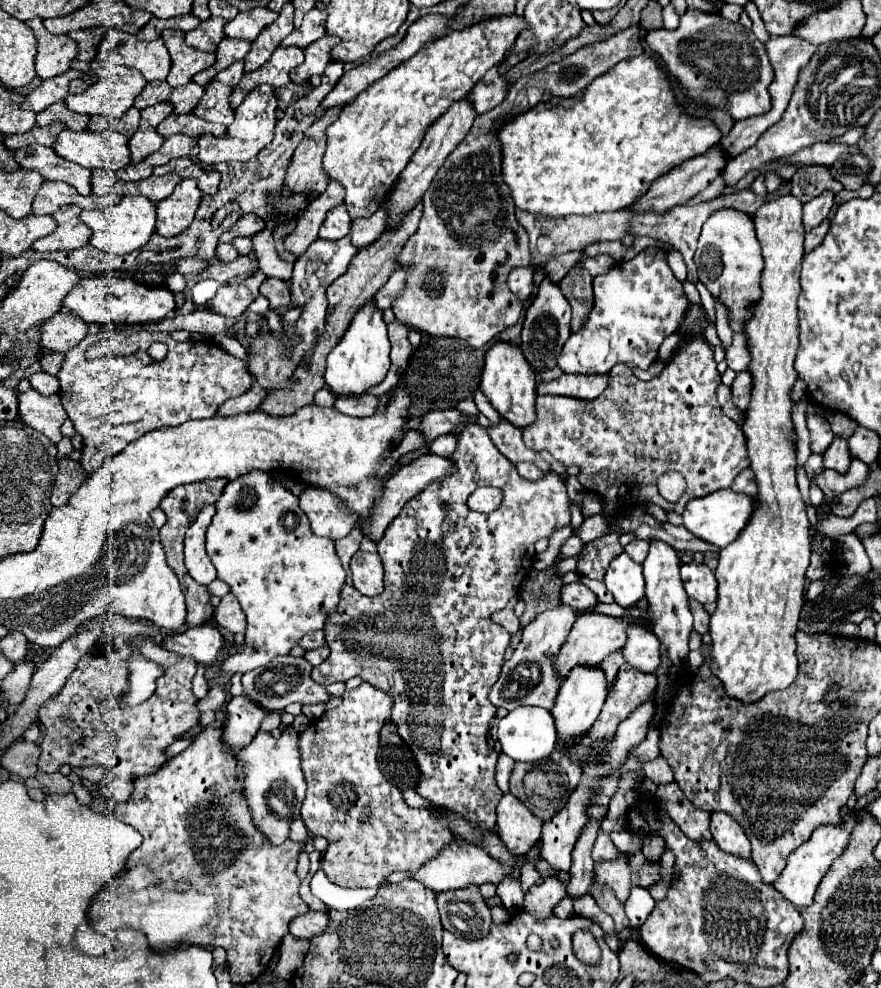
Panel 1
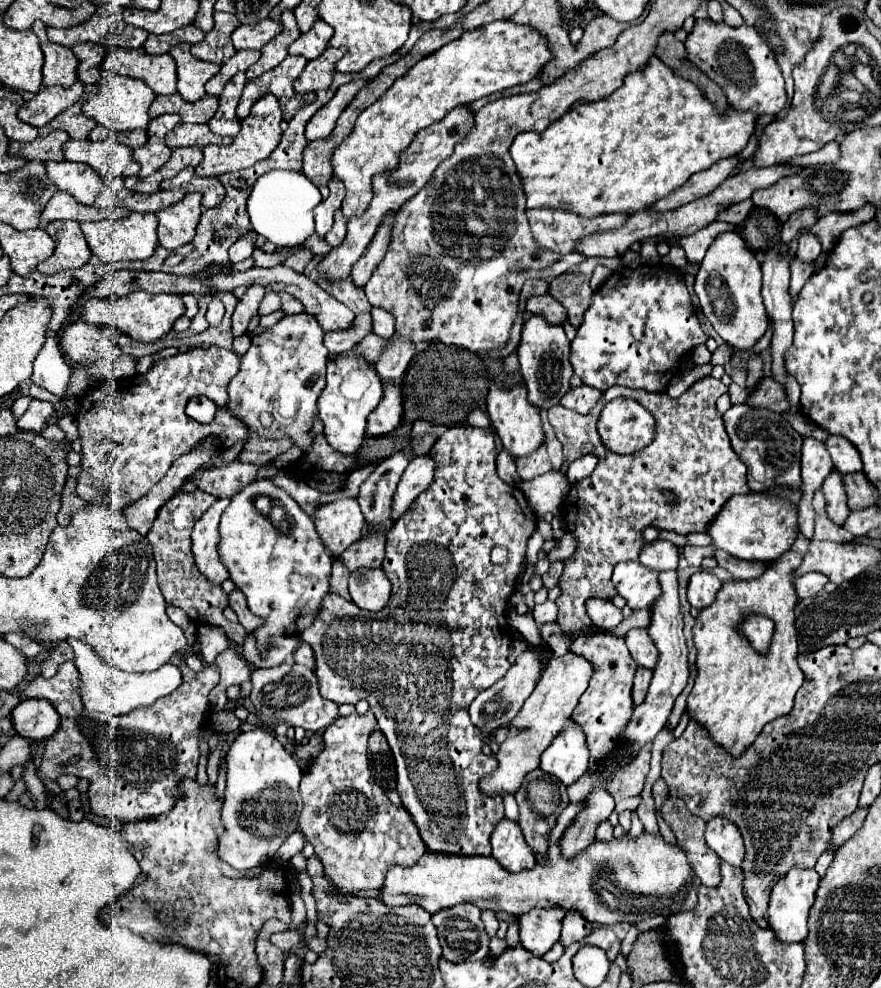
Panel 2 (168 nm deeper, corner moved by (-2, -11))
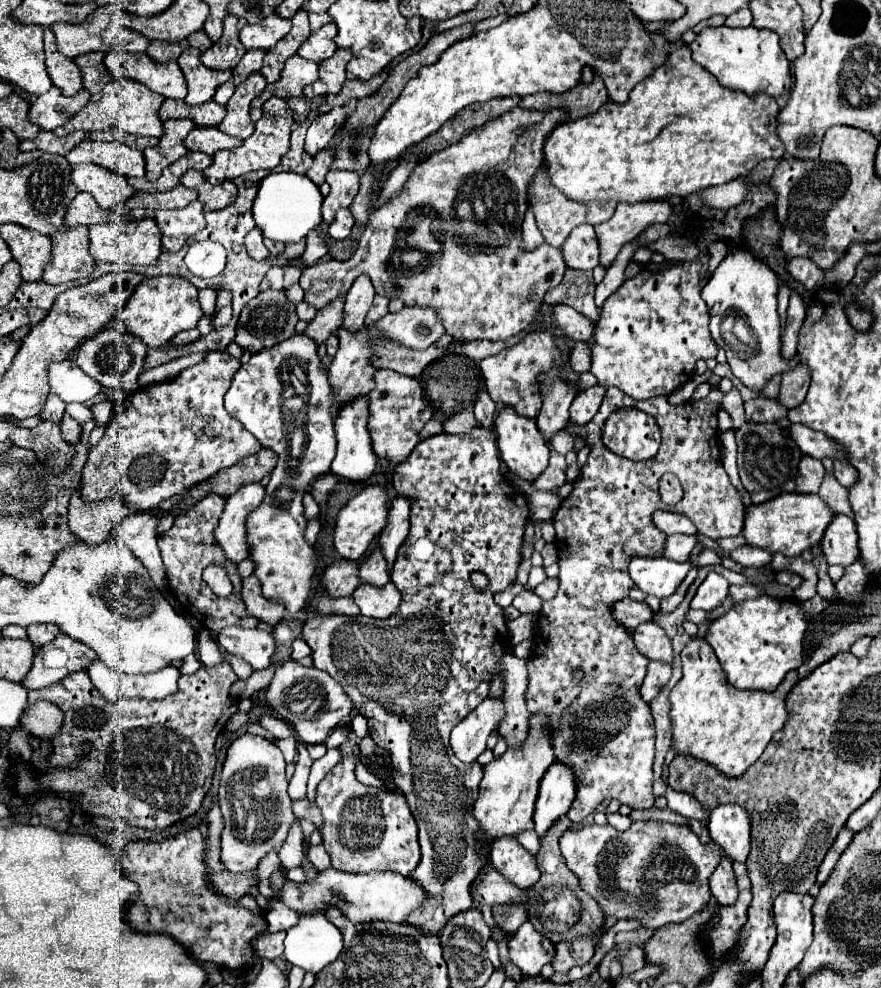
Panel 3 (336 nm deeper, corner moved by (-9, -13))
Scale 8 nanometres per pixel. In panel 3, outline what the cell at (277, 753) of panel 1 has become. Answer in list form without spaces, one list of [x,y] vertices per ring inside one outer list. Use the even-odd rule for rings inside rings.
[[[244,733],[230,747],[220,775],[218,799],[224,819],[220,837],[220,861],[232,873],[256,869],[258,861],[270,851],[280,849],[286,833],[296,819],[286,793],[286,763],[282,751],[264,737]]]

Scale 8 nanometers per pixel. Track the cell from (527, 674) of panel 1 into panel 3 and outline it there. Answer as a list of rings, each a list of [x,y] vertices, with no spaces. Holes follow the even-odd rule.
[[[488,697],[484,699],[464,721],[460,721],[450,733],[450,747],[462,763],[474,763],[486,749],[486,741],[498,727],[504,715],[504,701]]]

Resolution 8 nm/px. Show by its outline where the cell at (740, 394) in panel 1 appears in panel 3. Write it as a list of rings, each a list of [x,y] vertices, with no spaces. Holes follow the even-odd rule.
[[[798,363],[794,369],[782,373],[782,383],[780,383],[780,397],[778,401],[786,407],[786,409],[792,409],[792,407],[798,407],[804,397],[806,397],[806,391],[810,387],[810,369],[802,363]]]

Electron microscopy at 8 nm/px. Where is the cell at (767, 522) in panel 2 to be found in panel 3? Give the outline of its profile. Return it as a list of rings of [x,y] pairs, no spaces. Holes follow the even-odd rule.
[[[784,493],[776,499],[752,505],[746,511],[744,521],[744,537],[752,547],[764,547],[772,553],[782,551],[786,557],[798,557],[802,551],[818,545],[824,537],[826,527],[834,519],[834,511],[822,501],[820,495],[802,495],[802,493]]]

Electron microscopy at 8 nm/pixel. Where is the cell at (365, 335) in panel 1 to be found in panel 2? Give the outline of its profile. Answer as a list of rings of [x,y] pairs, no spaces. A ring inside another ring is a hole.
[[[349,349],[345,353],[339,353],[337,357],[329,359],[329,363],[327,363],[327,387],[323,389],[323,393],[319,397],[319,417],[323,419],[325,435],[327,435],[329,443],[337,451],[341,451],[341,453],[355,453],[361,447],[361,443],[365,439],[365,419],[377,407],[381,397],[383,397],[381,377],[373,369],[373,365],[365,363],[365,359],[361,357],[361,353],[357,349]]]

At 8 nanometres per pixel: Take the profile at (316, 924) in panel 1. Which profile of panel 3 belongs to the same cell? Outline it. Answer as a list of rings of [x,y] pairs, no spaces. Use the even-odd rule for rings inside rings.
[[[278,931],[278,933],[262,933],[260,937],[252,939],[252,947],[254,947],[254,953],[260,957],[260,959],[268,959],[268,961],[274,961],[282,955],[284,951],[284,931]]]

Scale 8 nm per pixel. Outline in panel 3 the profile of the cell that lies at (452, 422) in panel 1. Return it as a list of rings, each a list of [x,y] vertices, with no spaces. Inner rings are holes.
[[[374,549],[370,553],[370,557],[364,559],[364,563],[358,569],[358,579],[362,585],[374,585],[374,587],[382,587],[390,581],[384,557],[380,555],[380,549]]]

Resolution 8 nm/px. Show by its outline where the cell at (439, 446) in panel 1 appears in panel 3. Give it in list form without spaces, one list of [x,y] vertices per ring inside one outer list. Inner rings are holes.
[[[394,497],[388,527],[378,537],[380,551],[382,551],[382,555],[384,555],[384,559],[388,563],[388,575],[392,571],[394,561],[396,561],[398,547],[404,543],[404,539],[408,535],[408,529],[410,529],[410,523],[408,523],[408,499]]]

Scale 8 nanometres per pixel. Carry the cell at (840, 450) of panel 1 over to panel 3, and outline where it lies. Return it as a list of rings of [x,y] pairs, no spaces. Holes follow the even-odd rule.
[[[836,515],[822,539],[822,551],[828,565],[848,567],[858,559],[858,535],[856,525],[846,515]]]

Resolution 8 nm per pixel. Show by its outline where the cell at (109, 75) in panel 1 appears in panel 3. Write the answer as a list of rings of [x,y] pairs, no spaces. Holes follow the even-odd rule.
[[[112,79],[104,87],[104,97],[116,97],[116,103],[110,105],[110,117],[122,131],[146,137],[164,135],[158,117],[164,97],[132,79]]]

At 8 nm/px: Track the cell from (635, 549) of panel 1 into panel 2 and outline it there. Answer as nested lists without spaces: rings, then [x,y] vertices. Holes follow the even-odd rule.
[[[651,541],[645,543],[639,555],[639,563],[653,569],[653,571],[667,571],[667,569],[677,569],[679,561],[679,551],[677,545],[669,541]]]

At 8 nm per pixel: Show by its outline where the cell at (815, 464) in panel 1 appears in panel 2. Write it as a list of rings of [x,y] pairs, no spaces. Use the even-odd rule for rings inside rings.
[[[731,405],[723,415],[733,451],[747,465],[751,491],[763,491],[769,485],[801,485],[801,445],[803,437],[781,415],[749,405]]]

